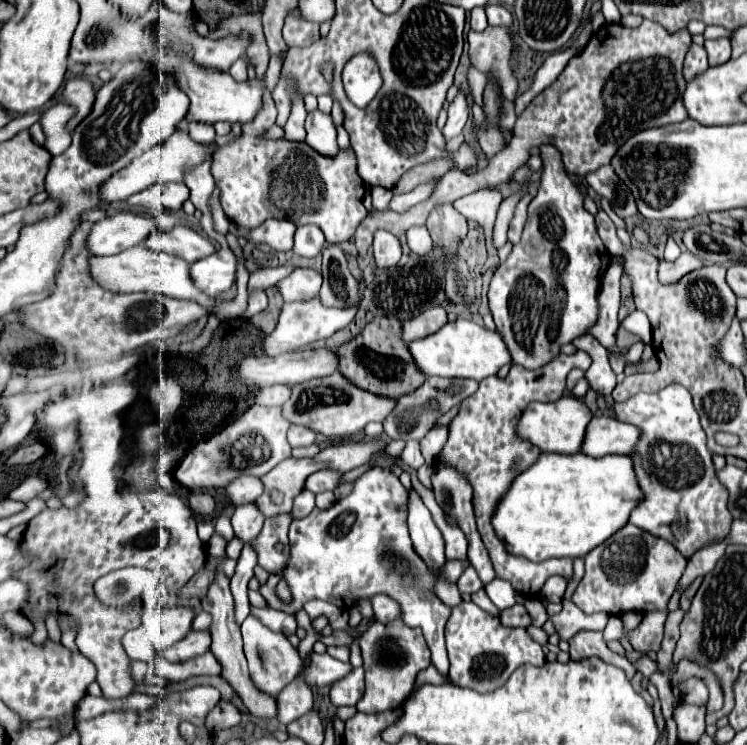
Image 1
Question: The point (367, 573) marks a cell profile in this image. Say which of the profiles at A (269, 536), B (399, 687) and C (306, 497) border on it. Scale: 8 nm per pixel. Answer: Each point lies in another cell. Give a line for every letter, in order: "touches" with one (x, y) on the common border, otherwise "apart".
A: touches (289, 549)
B: touches (423, 636)
C: touches (305, 515)

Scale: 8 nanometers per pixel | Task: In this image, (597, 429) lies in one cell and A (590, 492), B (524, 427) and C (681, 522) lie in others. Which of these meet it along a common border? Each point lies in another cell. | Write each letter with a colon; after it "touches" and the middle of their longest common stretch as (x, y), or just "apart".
A: touches (603, 456)
B: touches (584, 433)
C: touches (631, 424)

